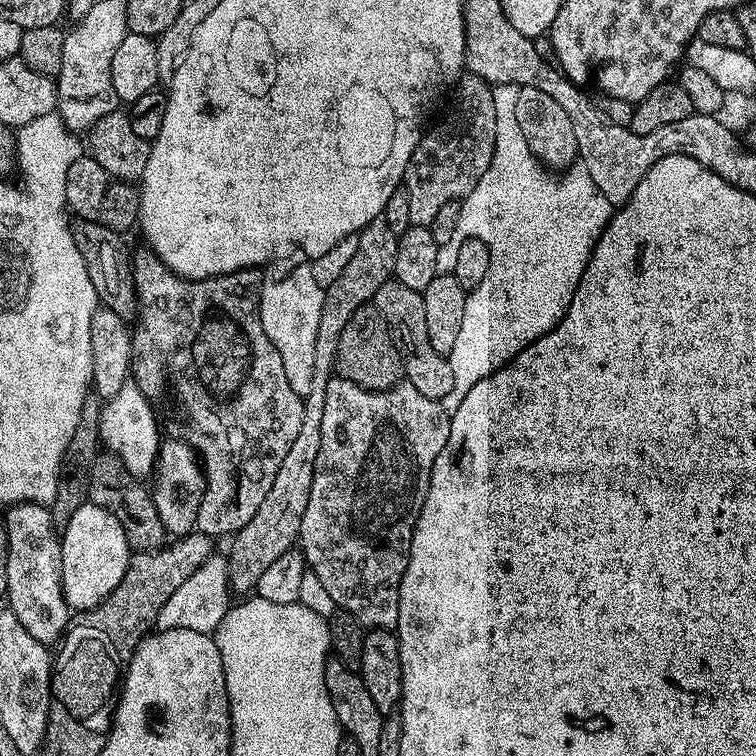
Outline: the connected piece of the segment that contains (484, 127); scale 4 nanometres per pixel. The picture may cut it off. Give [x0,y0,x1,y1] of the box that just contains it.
[402,74,498,228]

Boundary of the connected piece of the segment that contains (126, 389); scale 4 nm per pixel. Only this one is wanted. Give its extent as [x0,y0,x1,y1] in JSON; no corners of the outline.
[100,382,162,478]

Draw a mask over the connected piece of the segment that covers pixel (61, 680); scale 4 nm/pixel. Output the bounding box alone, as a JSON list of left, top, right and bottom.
[52,530,214,734]

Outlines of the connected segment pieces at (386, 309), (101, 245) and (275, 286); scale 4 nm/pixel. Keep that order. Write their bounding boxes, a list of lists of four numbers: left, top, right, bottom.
[[374,278,454,401],[71,219,138,321],[260,259,325,398]]

